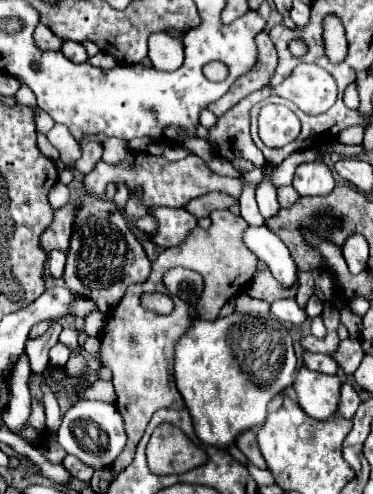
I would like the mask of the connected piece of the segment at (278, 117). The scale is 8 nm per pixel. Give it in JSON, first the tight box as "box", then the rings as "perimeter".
{"box":[259,104,299,148],"perimeter":[[[265,104],[259,110],[259,138],[269,148],[281,148],[299,136],[299,118],[287,108]]]}

